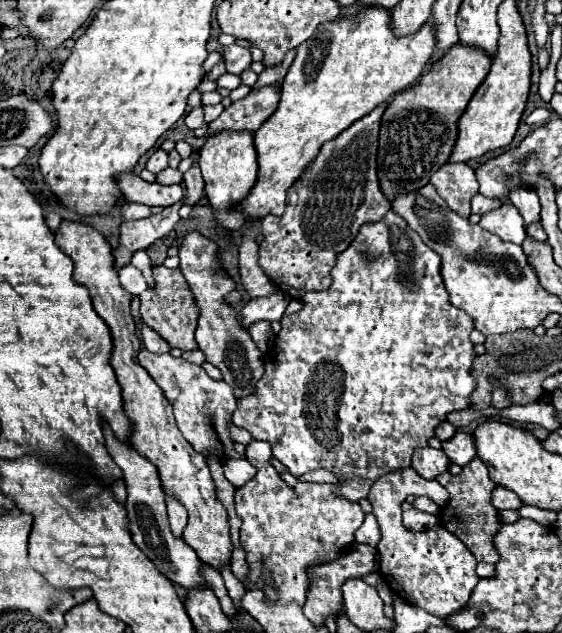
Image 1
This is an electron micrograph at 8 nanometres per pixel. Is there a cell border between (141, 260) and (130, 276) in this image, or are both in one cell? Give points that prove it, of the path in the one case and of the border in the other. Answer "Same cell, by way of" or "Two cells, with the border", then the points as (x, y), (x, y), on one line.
Two cells, with the border (131, 264), (134, 265), (134, 267), (140, 269), (140, 271), (142, 271), (142, 275), (144, 276), (146, 283), (148, 284), (147, 289)

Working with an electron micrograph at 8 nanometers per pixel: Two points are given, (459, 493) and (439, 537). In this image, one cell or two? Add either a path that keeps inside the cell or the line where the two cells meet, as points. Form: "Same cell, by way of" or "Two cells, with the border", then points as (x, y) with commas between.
Two cells, with the border (439, 524), (443, 525), (444, 529), (452, 533), (452, 535), (456, 535), (472, 552), (477, 562)

